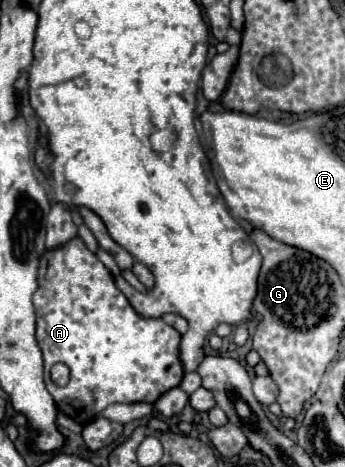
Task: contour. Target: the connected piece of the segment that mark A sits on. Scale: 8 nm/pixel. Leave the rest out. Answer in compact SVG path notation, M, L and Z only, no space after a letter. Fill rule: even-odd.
M74 237L58 249L48 249L40 259L38 289L34 293L36 307L36 341L44 357L46 389L54 397L58 409L72 417L76 423L92 421L98 411L104 411L110 403L156 403L156 397L182 381L184 369L178 357L180 333L162 319L140 317L124 293L116 287L110 271L98 261L98 257L84 245L80 237ZM54 363L66 363L70 367L70 383L56 387L50 379Z

